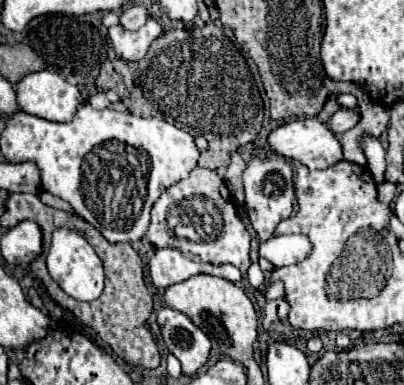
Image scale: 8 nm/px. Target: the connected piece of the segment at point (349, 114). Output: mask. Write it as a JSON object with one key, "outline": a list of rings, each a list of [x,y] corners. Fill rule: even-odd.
{"outline":[[[341,108],[339,112],[333,114],[333,118],[331,118],[331,122],[329,122],[329,128],[331,128],[335,134],[343,134],[343,132],[351,130],[359,120],[361,120],[361,116],[359,116],[357,110]]]}

